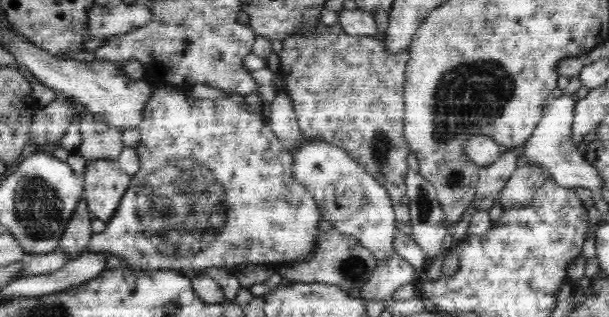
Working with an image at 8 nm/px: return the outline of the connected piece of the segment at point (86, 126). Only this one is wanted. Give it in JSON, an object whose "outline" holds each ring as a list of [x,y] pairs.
{"outline":[[[82,110],[78,116],[80,122],[81,143],[77,153],[87,162],[95,159],[118,159],[123,151],[121,129],[95,120],[95,116]]]}

